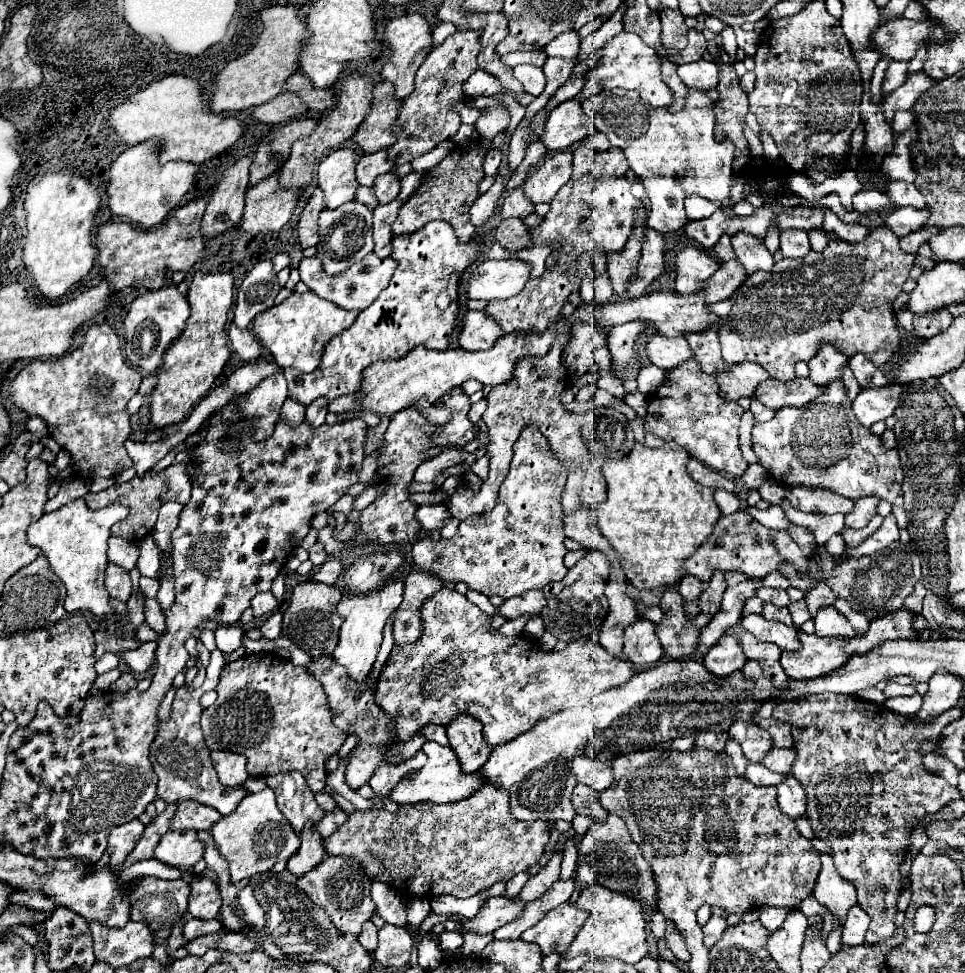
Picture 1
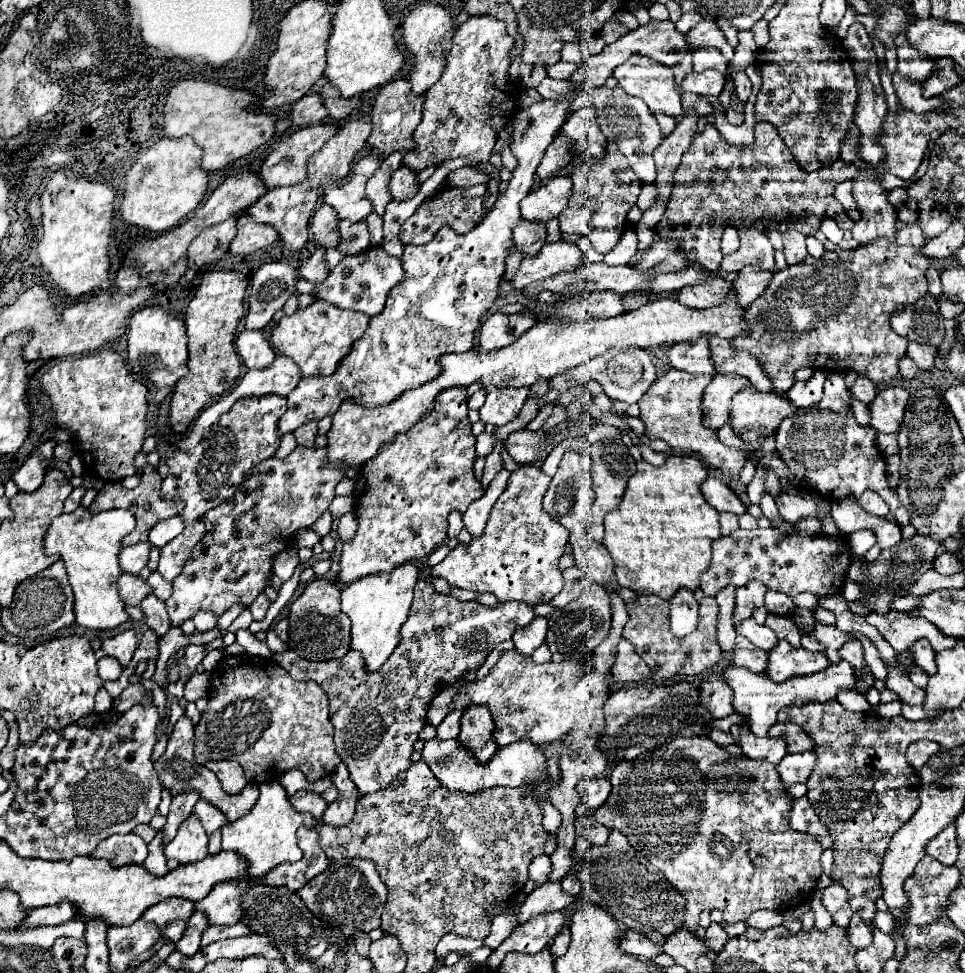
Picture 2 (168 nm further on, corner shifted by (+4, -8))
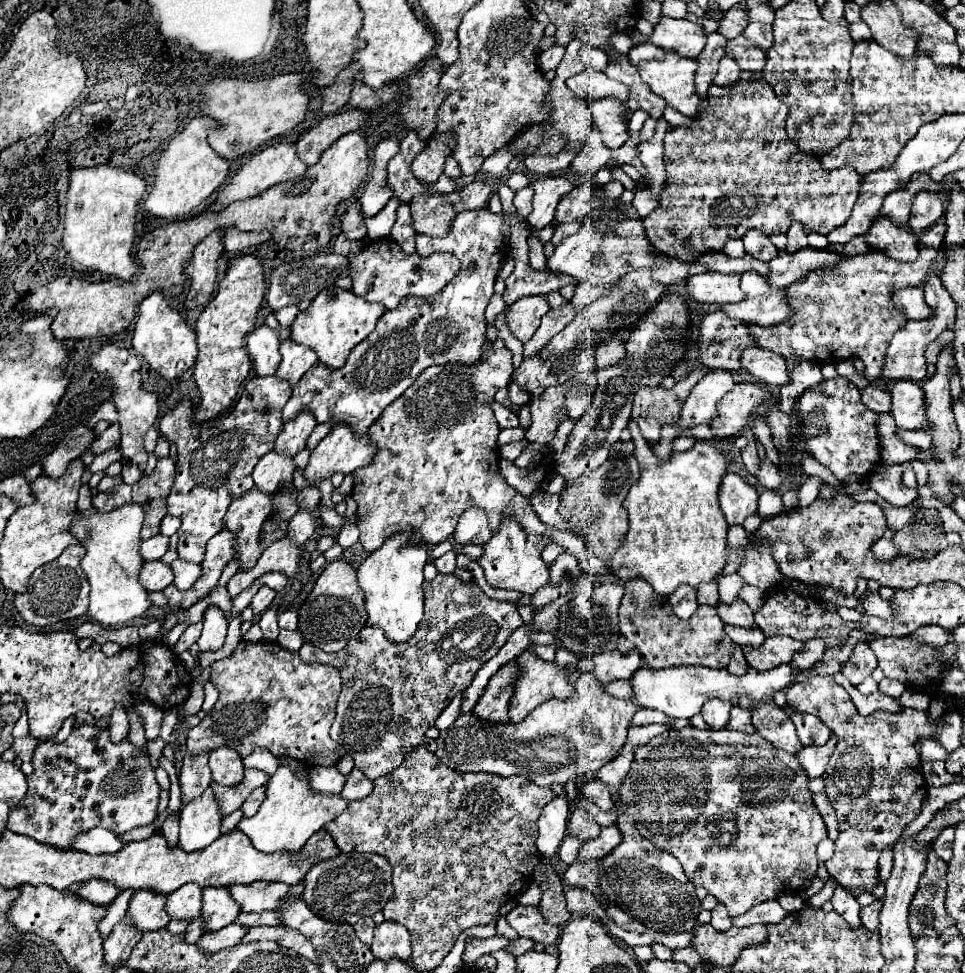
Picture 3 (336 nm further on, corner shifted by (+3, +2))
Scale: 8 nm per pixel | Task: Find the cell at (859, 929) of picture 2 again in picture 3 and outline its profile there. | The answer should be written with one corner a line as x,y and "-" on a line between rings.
875,900
873,904
861,908
861,922
867,930
871,930
871,932
879,930
879,912
881,912
881,908
883,908
883,900

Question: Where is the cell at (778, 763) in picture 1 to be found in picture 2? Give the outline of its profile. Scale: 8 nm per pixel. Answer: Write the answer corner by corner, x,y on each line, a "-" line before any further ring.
802,752
802,754
788,754
784,760
778,762
776,772
782,780
782,784
792,786
796,782
806,782
814,768
814,752

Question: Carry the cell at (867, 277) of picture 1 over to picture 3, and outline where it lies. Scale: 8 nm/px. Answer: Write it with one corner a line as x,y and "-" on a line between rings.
937,222
921,234
919,258
915,262
895,262
877,250
869,250
859,256
843,256
835,270
807,274
803,282
787,288
791,294
791,306
795,306
795,316
767,328
749,326
751,336
761,348
783,354
789,370
801,360
839,364
849,358
861,358
865,362
865,376
869,380
879,378
891,338
907,322
905,314
901,314
891,302
891,294
899,288
919,286
925,280
933,258
943,248
945,230
947,226

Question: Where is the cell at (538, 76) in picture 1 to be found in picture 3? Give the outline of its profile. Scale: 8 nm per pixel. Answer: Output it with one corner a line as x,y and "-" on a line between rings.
589,66
583,72
571,76
567,80
567,88
573,90
575,96
583,100
595,100
597,94
609,94
609,96
617,96
623,102
623,108
627,104
627,88
621,82
611,80
603,72
597,72

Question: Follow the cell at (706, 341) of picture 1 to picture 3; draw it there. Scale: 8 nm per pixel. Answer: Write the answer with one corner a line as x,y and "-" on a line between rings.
749,348
743,352
743,368
751,372
757,380
773,386
783,386
791,382
785,358
781,354
763,350
763,348

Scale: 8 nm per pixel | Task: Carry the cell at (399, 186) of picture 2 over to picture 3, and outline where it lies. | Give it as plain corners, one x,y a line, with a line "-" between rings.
441,132
435,134
427,148
413,160
411,172
421,180
421,182
437,182
439,176
443,174
445,160
453,154
455,150
455,134
453,132

